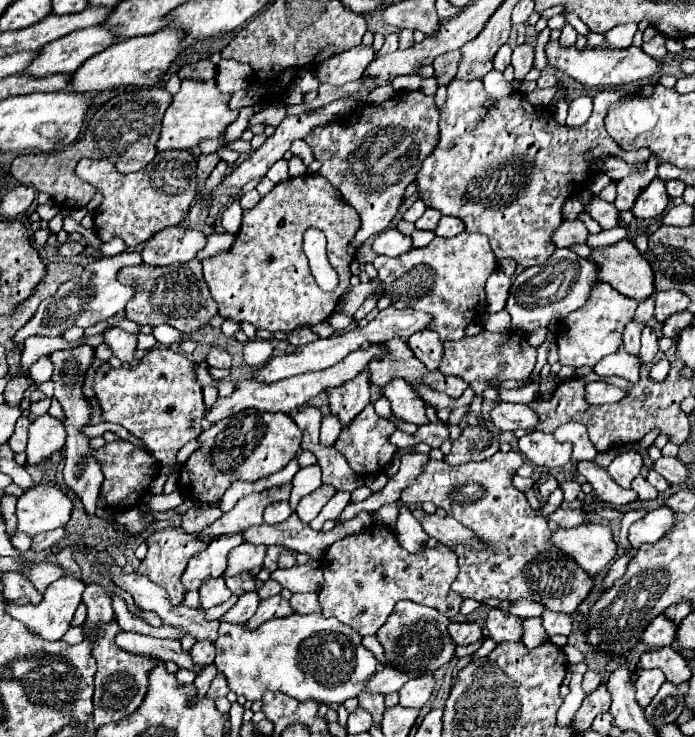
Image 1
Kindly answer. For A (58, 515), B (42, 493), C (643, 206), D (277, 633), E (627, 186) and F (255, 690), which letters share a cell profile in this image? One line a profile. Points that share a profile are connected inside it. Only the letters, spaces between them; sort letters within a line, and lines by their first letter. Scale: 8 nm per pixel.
A B
C
D F
E

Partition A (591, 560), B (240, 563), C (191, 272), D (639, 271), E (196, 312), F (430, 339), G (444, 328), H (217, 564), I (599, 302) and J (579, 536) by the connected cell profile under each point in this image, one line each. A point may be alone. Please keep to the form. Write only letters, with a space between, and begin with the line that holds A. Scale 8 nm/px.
A J
B
C E
D
F
G
H
I

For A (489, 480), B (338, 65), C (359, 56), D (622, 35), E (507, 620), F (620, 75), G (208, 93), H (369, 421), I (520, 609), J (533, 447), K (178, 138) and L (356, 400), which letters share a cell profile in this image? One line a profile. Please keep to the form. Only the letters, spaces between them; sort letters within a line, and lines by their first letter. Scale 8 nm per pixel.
A
B C
D
E
F
G K
H
I
J
L

